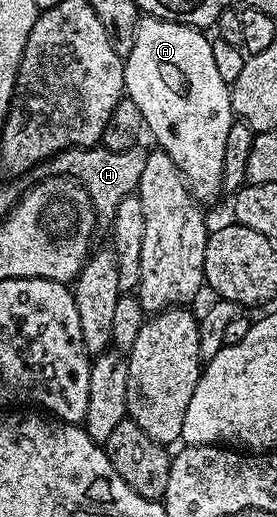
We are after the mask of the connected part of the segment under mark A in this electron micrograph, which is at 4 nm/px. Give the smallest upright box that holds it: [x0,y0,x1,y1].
[124,17,234,204]

